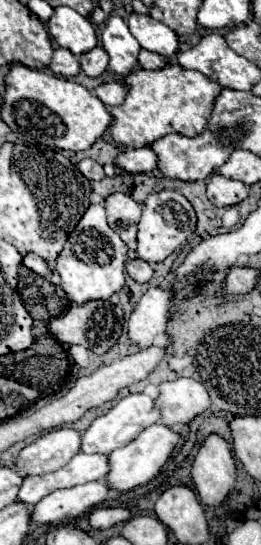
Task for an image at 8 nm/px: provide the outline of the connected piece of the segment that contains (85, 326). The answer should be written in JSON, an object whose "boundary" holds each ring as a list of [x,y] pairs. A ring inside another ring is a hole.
{"boundary":[[[88,301],[82,305],[72,303],[66,313],[54,317],[48,323],[48,329],[60,343],[68,343],[68,345],[78,343],[98,355],[104,355],[116,343],[122,331],[122,309],[118,305],[112,305],[110,301]]]}

